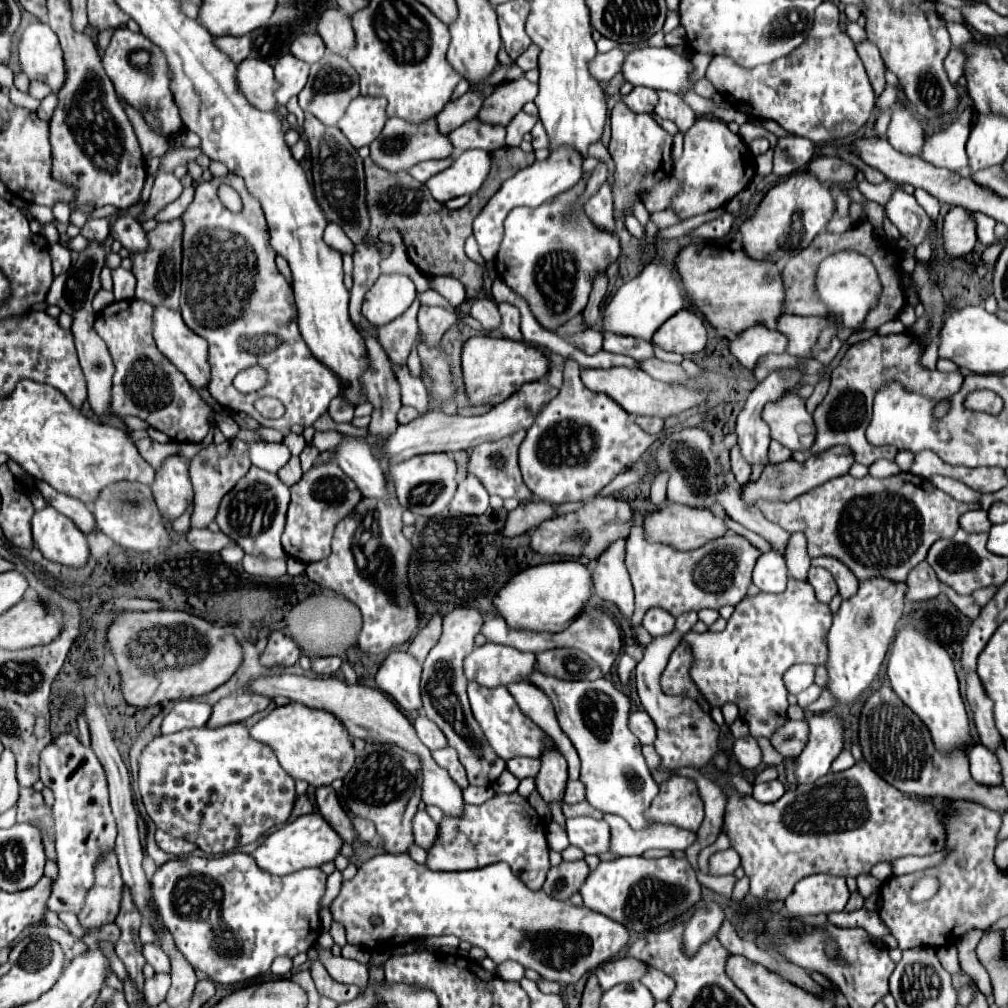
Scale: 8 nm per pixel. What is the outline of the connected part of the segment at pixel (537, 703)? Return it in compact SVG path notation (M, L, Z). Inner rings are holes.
M529 682L509 684L507 690L515 698L515 702L519 704L521 712L525 716L529 716L541 730L545 730L555 740L555 744L559 744L559 750L567 758L567 764L569 764L569 778L577 780L579 778L579 756L577 756L573 744L569 742L569 738L559 728L553 706L547 700L547 696Z

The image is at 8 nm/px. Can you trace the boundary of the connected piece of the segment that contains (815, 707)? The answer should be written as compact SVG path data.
M823 690L823 692L821 692L821 696L819 696L813 704L809 704L809 706L807 706L807 712L813 712L813 714L829 712L833 706L835 706L835 700L833 700L833 698Z

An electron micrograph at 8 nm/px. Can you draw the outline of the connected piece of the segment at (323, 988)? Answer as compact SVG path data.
M311 962L311 976L313 976L315 984L317 984L319 994L335 1000L337 1004L351 1002L361 992L357 986L347 986L347 984L335 982L321 962Z

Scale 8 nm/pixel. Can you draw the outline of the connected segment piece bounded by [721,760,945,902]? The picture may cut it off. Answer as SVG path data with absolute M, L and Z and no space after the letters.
M859 760L859 764L849 770L837 774L829 772L813 784L787 790L779 802L771 804L757 802L753 796L743 796L731 784L721 784L721 790L727 796L723 832L727 834L731 848L739 848L741 866L751 880L749 894L759 902L783 902L801 878L817 872L857 876L861 872L869 872L877 862L891 862L909 854L927 856L945 846L945 830L937 818L937 808L931 798L915 798L891 788L891 784L881 780L865 760Z

